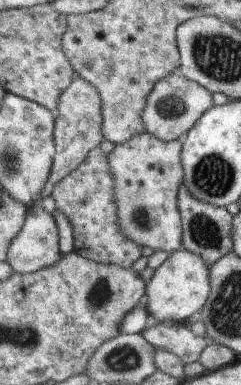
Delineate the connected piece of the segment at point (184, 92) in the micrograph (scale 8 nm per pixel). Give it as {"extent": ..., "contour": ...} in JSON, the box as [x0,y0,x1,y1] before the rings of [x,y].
{"extent":[143,73,215,142],"contour":[[[175,73],[159,80],[150,93],[143,119],[145,120],[148,133],[159,139],[170,142],[185,137],[187,132],[195,127],[195,124],[215,106],[211,90],[203,87],[199,82],[185,77],[182,73]]]}

